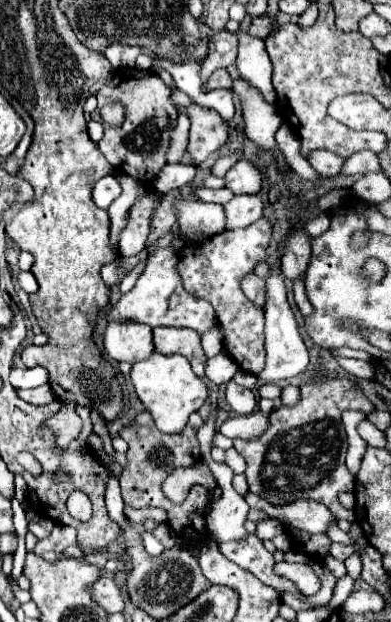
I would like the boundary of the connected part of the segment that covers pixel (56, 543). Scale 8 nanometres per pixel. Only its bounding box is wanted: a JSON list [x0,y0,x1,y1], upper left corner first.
[33,523,77,559]

